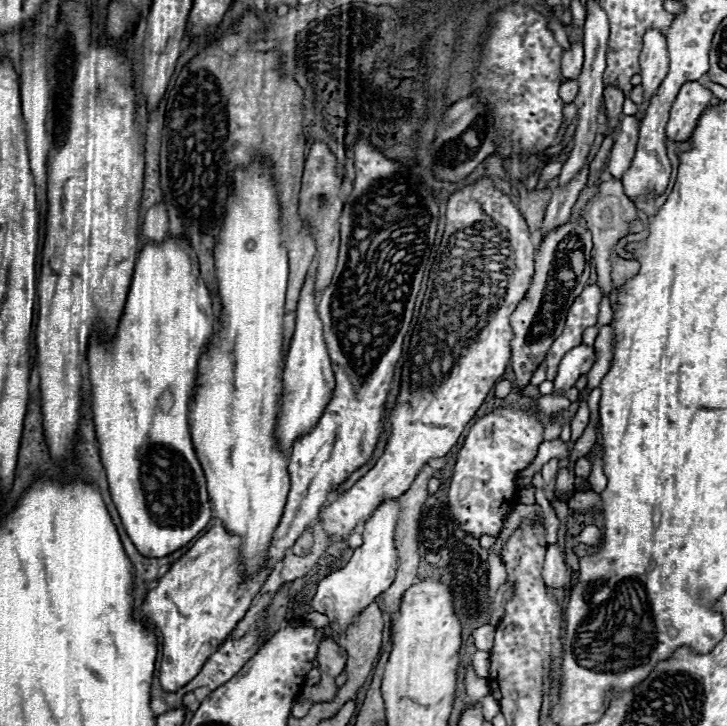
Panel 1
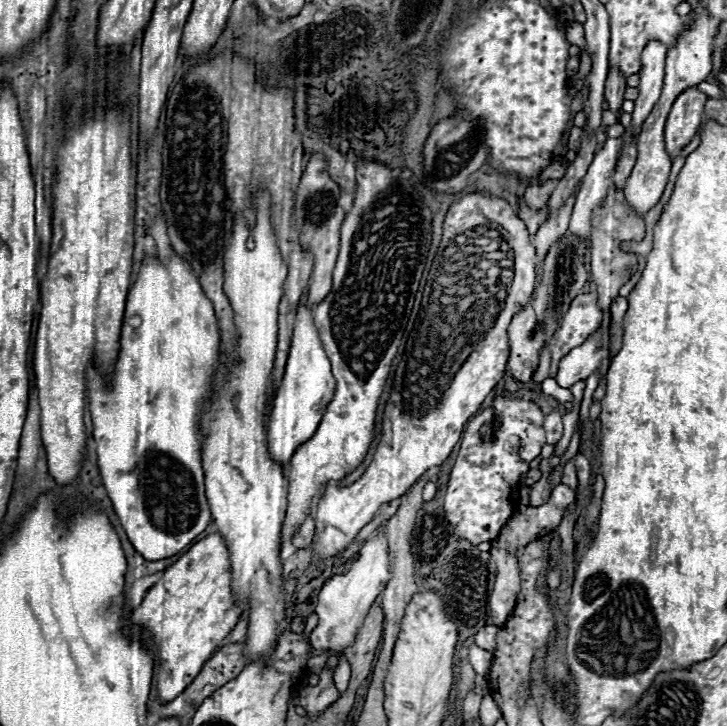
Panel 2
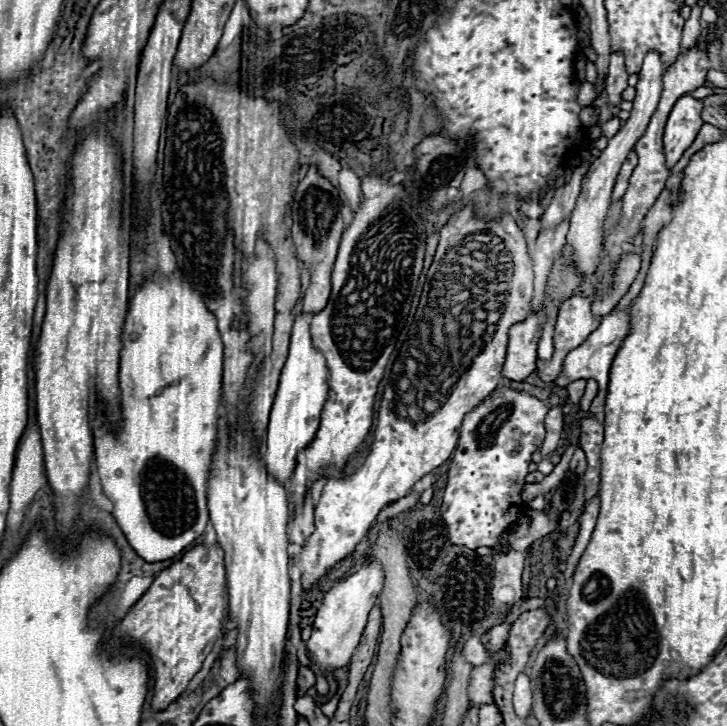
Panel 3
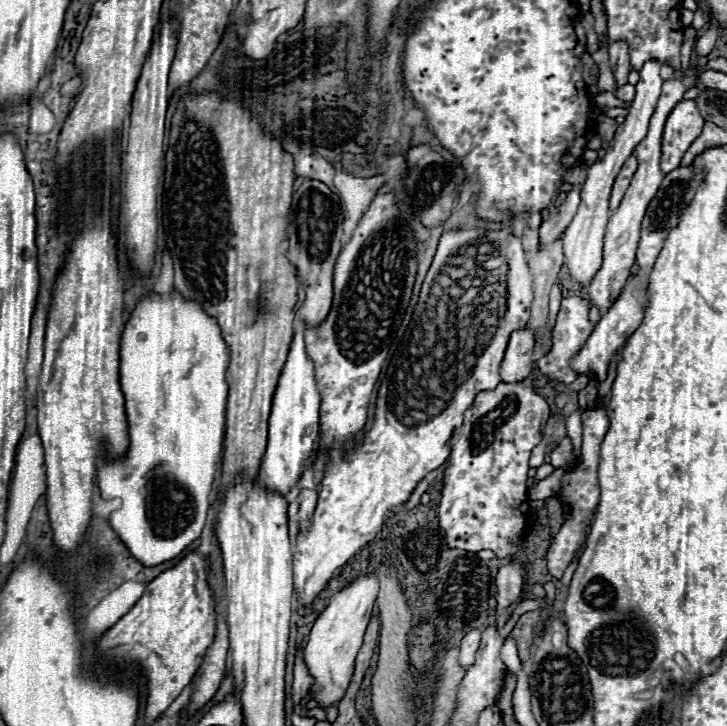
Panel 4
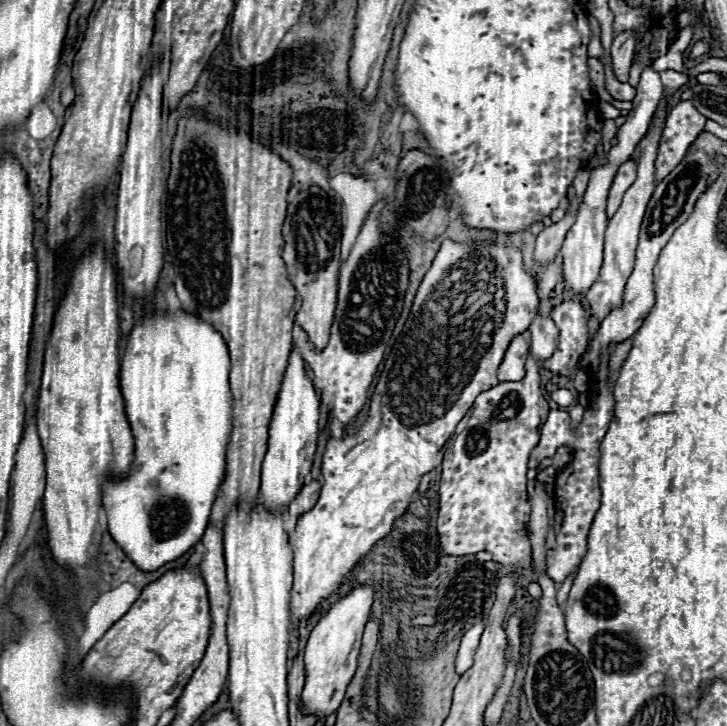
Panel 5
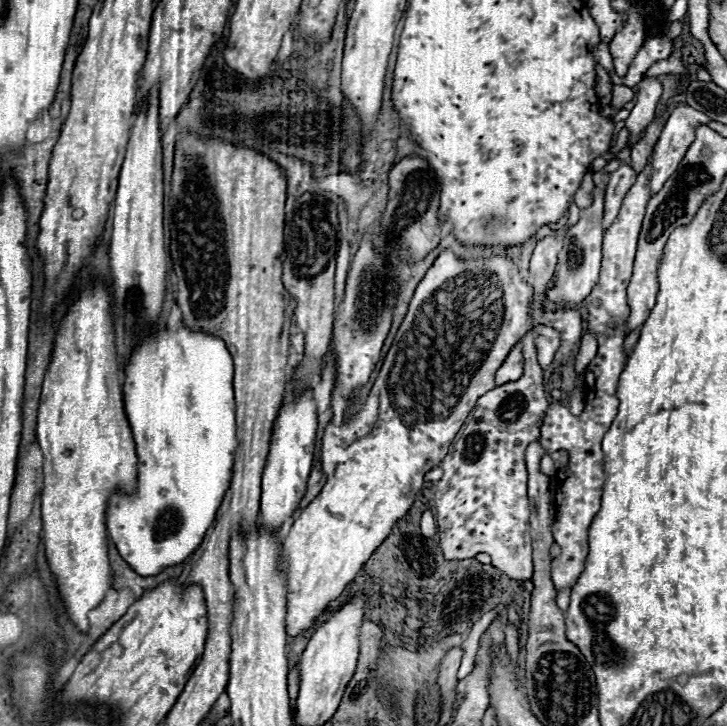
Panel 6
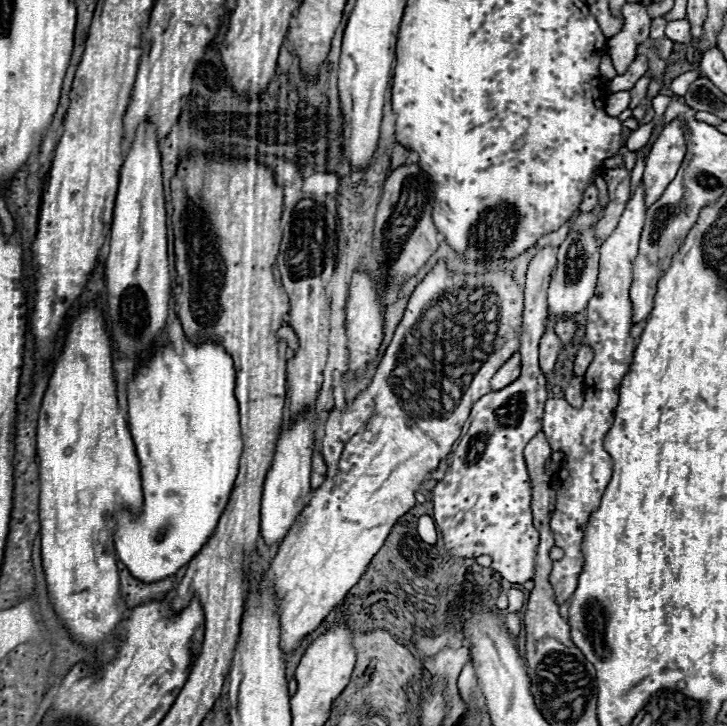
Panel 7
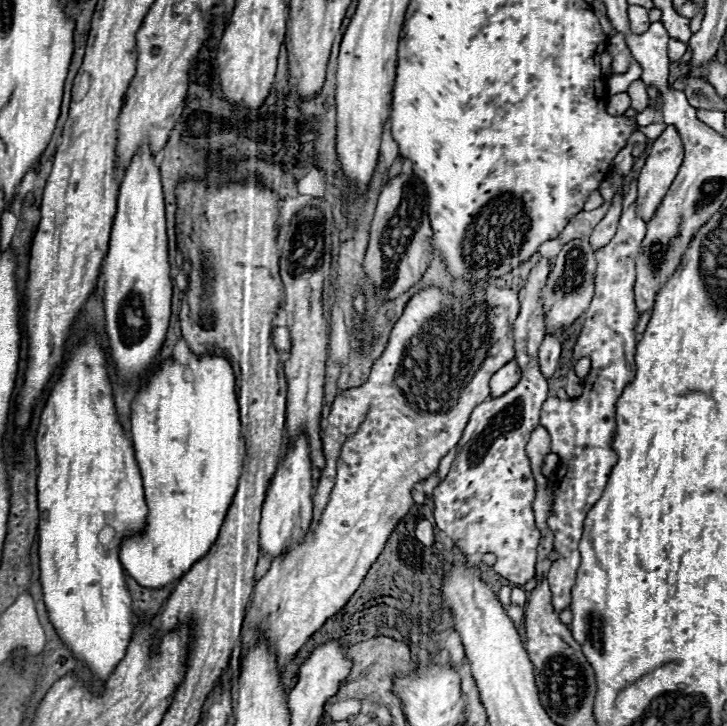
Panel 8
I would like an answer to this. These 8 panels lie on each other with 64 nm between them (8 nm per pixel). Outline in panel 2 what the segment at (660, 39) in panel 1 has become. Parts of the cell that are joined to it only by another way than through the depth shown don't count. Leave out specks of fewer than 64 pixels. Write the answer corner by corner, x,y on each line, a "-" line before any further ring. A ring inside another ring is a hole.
650,40
640,56
640,62
642,62
640,84
638,84
640,96
638,100
634,100
636,108
632,112
632,134
638,134
638,130
642,128
642,122
650,114
662,90
664,66
666,66
666,46
660,40

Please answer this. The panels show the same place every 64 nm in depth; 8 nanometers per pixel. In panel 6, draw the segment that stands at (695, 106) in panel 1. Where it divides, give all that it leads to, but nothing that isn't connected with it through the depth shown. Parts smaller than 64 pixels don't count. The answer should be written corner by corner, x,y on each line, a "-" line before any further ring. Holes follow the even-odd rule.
682,104
672,110
652,156
652,176
650,176
652,194
656,194
662,188
662,182
666,182
670,174
674,174
690,142
694,142
696,128
708,122
710,118
706,118
706,114
694,110
688,104

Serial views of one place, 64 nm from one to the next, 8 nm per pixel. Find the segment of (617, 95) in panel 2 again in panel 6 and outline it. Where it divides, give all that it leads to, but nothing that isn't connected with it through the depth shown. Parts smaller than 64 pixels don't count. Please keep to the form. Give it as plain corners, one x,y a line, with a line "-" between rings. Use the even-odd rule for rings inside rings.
630,14
626,26
612,38
610,42
610,52
612,52
613,65
616,68
616,74
620,78
626,76
628,66
632,64
634,56
638,54
638,50
644,44
644,22
640,20
638,14

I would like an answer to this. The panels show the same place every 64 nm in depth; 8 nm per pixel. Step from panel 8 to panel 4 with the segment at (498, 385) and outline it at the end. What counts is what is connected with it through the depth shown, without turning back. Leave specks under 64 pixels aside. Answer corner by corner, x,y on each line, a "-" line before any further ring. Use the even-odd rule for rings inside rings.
530,326
514,330
510,334
510,342
508,342
506,356
500,370
502,382
520,382
532,372
534,344
536,344
536,336

